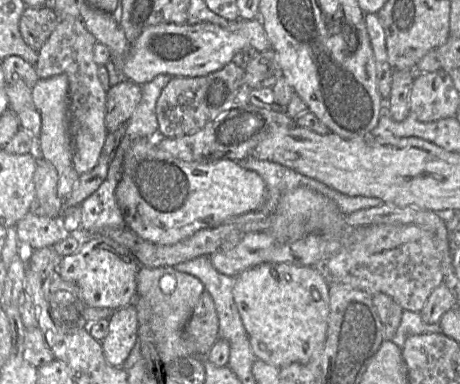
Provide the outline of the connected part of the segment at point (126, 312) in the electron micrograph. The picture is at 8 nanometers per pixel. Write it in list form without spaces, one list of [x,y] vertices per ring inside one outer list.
[[[133,304],[115,310],[108,319],[108,332],[100,342],[106,362],[122,367],[137,342],[138,316]]]

